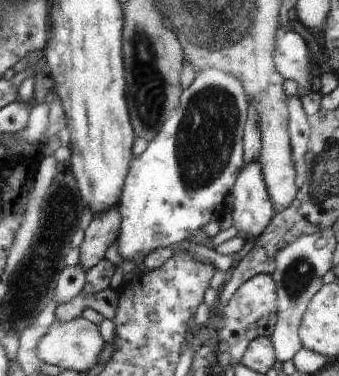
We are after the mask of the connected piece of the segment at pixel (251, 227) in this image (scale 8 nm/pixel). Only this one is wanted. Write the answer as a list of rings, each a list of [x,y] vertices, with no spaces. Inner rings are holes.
[[[252,161],[242,169],[232,195],[234,203],[230,213],[237,236],[244,241],[251,238],[256,241],[274,217],[259,162]]]

